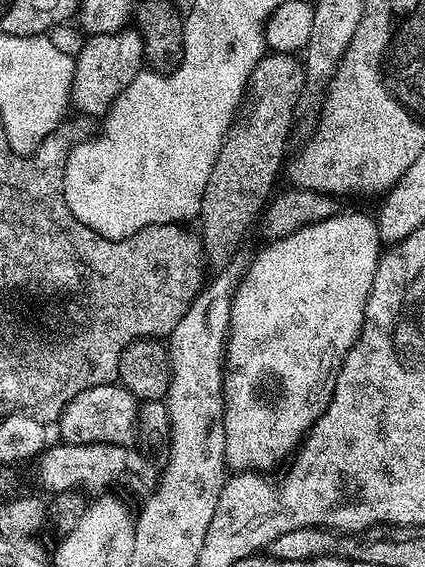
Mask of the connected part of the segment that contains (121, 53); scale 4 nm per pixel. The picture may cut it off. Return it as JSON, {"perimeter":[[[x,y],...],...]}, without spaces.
{"perimeter":[[[125,27],[119,33],[93,33],[88,42],[75,54],[76,66],[72,80],[71,104],[77,114],[100,119],[107,114],[112,101],[118,99],[130,79],[138,75],[145,64],[144,44],[135,28]]]}

